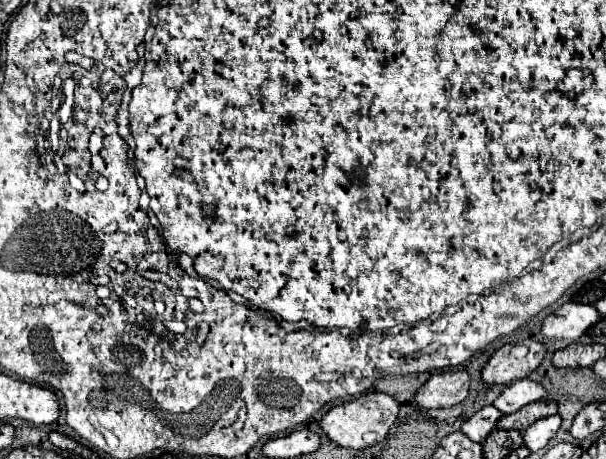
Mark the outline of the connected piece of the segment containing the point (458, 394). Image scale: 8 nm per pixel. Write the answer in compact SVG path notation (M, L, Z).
M464 370L434 374L416 392L416 402L424 408L452 408L468 396L470 376Z

